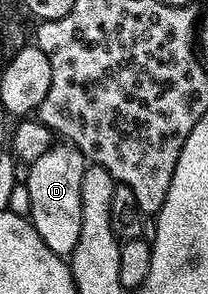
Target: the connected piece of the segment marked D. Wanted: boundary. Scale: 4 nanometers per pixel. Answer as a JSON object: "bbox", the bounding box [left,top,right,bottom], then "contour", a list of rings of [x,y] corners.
{"bbox":[27,142,87,257],"contour":[[[68,142],[54,143],[33,164],[28,165],[27,183],[31,194],[29,216],[33,229],[56,256],[68,257],[79,242],[81,225],[81,183],[87,167],[85,156]]]}

